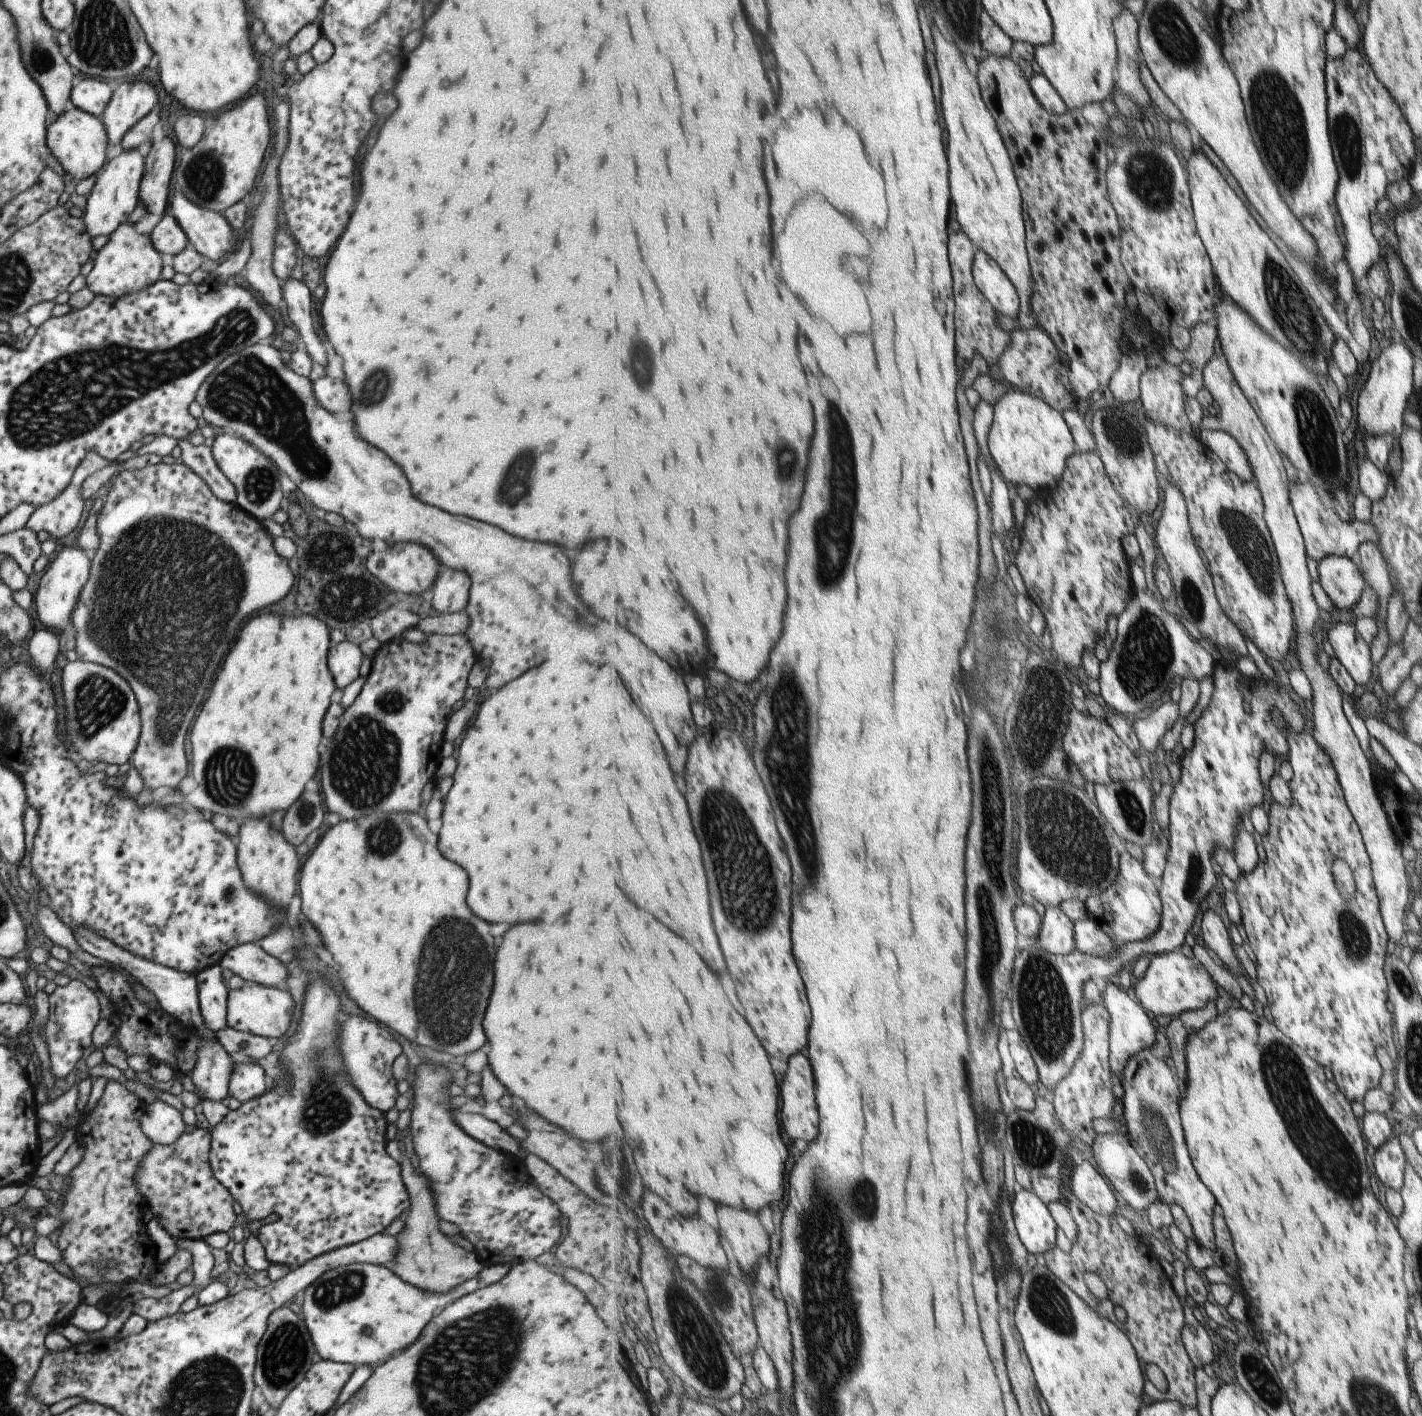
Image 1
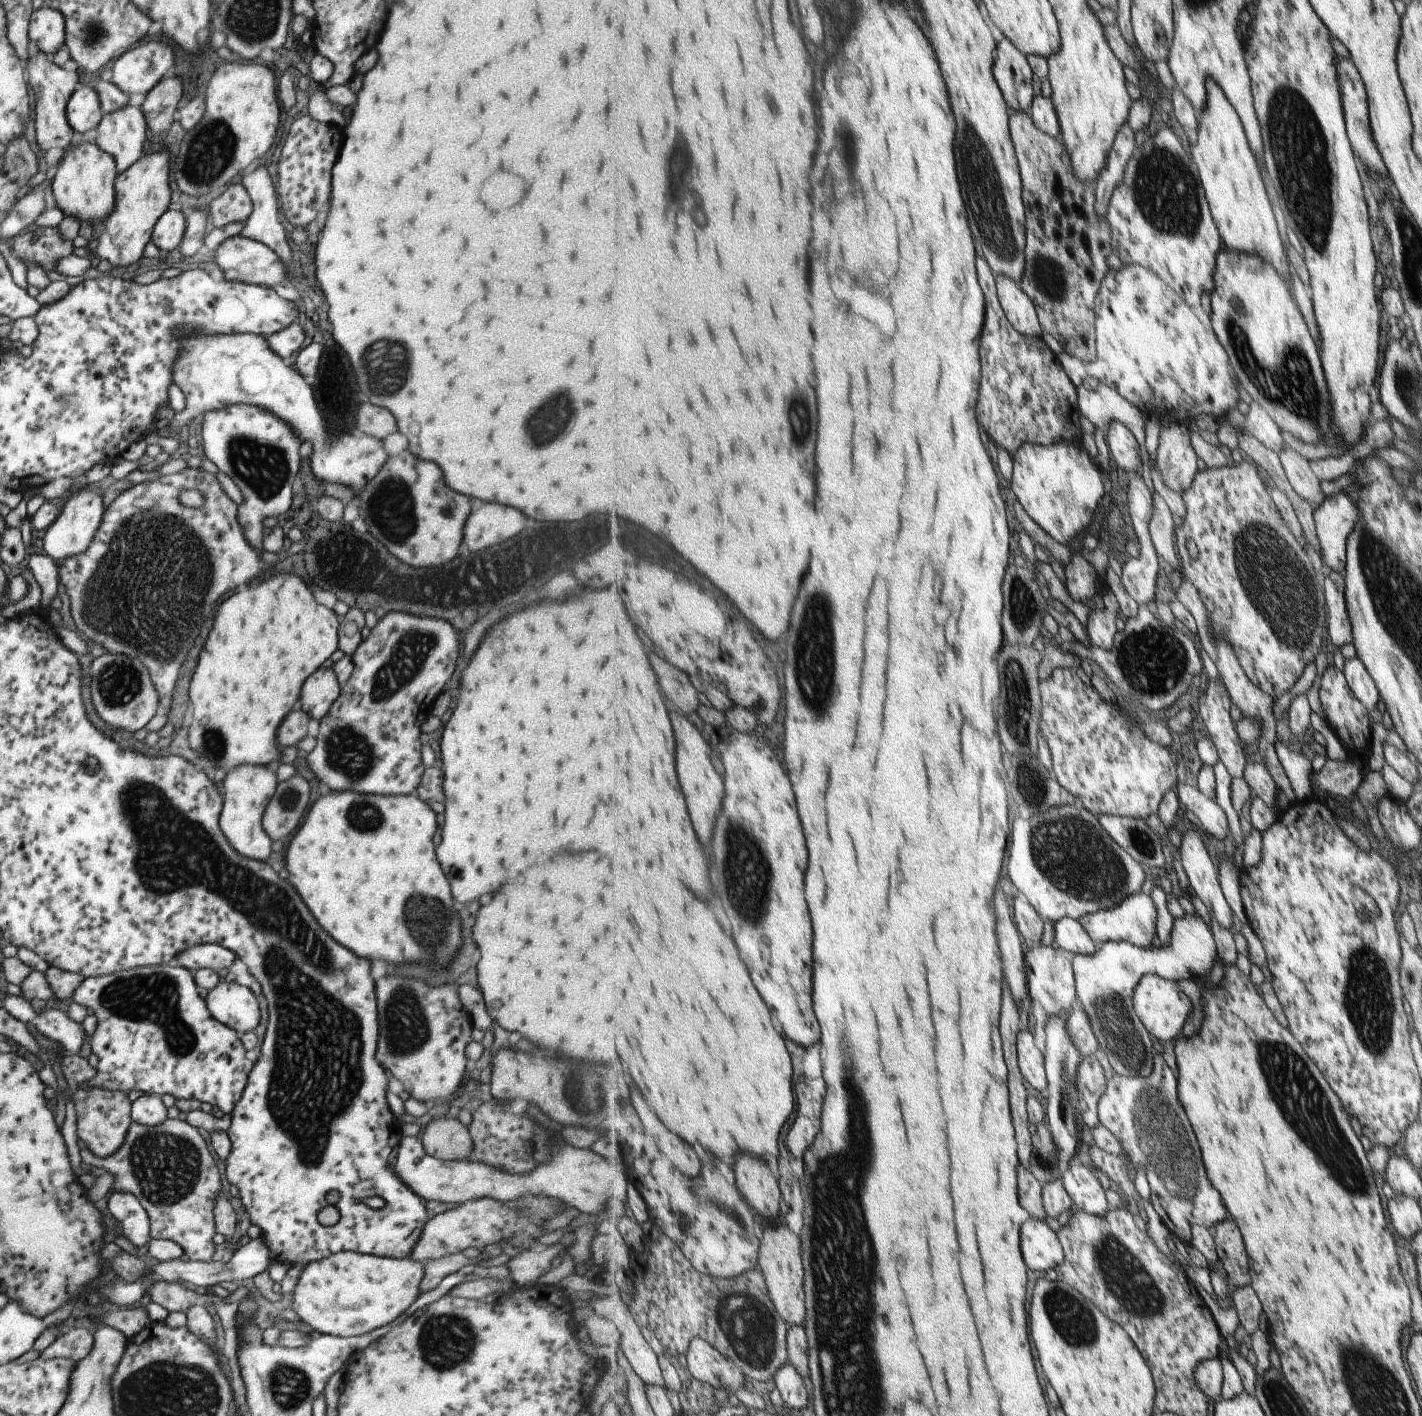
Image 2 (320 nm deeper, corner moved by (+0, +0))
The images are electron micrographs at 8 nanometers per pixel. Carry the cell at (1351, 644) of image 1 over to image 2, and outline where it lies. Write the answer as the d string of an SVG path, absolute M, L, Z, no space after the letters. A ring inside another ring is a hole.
M1353 656L1349 660L1343 660L1343 671L1352 694L1360 700L1366 710L1373 710L1379 696L1377 696L1373 680L1364 664L1360 662L1357 656Z

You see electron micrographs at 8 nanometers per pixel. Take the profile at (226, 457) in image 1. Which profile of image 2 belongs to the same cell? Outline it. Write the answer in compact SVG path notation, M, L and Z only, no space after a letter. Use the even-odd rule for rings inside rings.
M245 403L225 405L220 409L202 414L201 421L201 446L207 460L215 464L217 470L228 476L231 482L241 491L243 500L237 505L236 517L243 536L247 538L249 546L255 546L259 550L261 546L261 528L265 518L275 518L277 515L285 516L291 505L293 494L291 483L299 468L299 446L301 440L293 434L293 429L280 418L265 409Z

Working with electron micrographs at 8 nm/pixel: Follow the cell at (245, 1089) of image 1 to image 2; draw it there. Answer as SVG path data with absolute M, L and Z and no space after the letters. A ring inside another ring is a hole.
M159 964L101 977L83 977L81 984L73 990L71 1000L84 1006L96 1018L95 1030L87 1040L98 1060L95 1076L89 1082L91 1086L125 1093L140 1090L159 1096L168 1094L175 1099L199 1100L220 1114L230 1114L237 1104L253 1063L245 1058L240 1036L209 1015L204 1000L197 995L192 974L185 968Z

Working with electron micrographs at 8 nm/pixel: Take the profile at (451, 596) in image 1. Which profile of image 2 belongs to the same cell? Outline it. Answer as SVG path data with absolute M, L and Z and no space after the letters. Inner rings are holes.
M495 502L477 506L463 528L463 544L469 550L481 550L491 544L515 536L525 526L525 516L519 510Z

